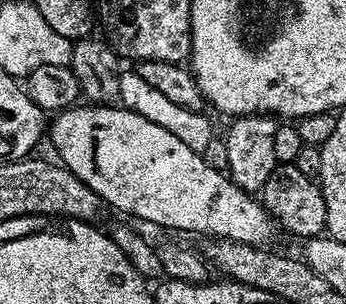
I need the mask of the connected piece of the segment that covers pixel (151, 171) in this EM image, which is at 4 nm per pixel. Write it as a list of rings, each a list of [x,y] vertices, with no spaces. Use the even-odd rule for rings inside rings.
[[[81,103],[60,110],[51,121],[51,137],[57,148],[60,164],[76,175],[91,191],[101,196],[106,206],[114,205],[121,213],[130,213],[141,221],[162,225],[165,229],[182,229],[185,233],[206,233],[209,239],[238,241],[265,247],[273,237],[275,222],[264,204],[254,194],[243,191],[228,175],[207,167],[204,156],[187,143],[171,135],[159,123],[143,119],[135,111],[112,104]]]

